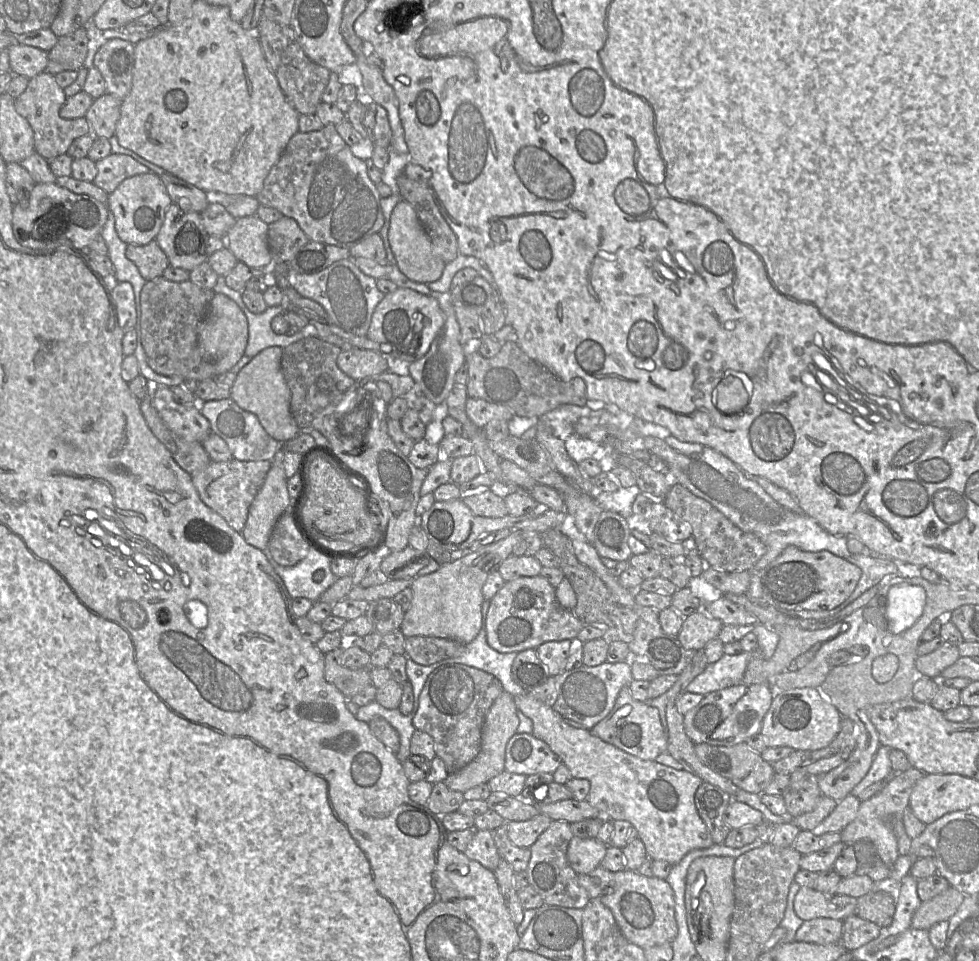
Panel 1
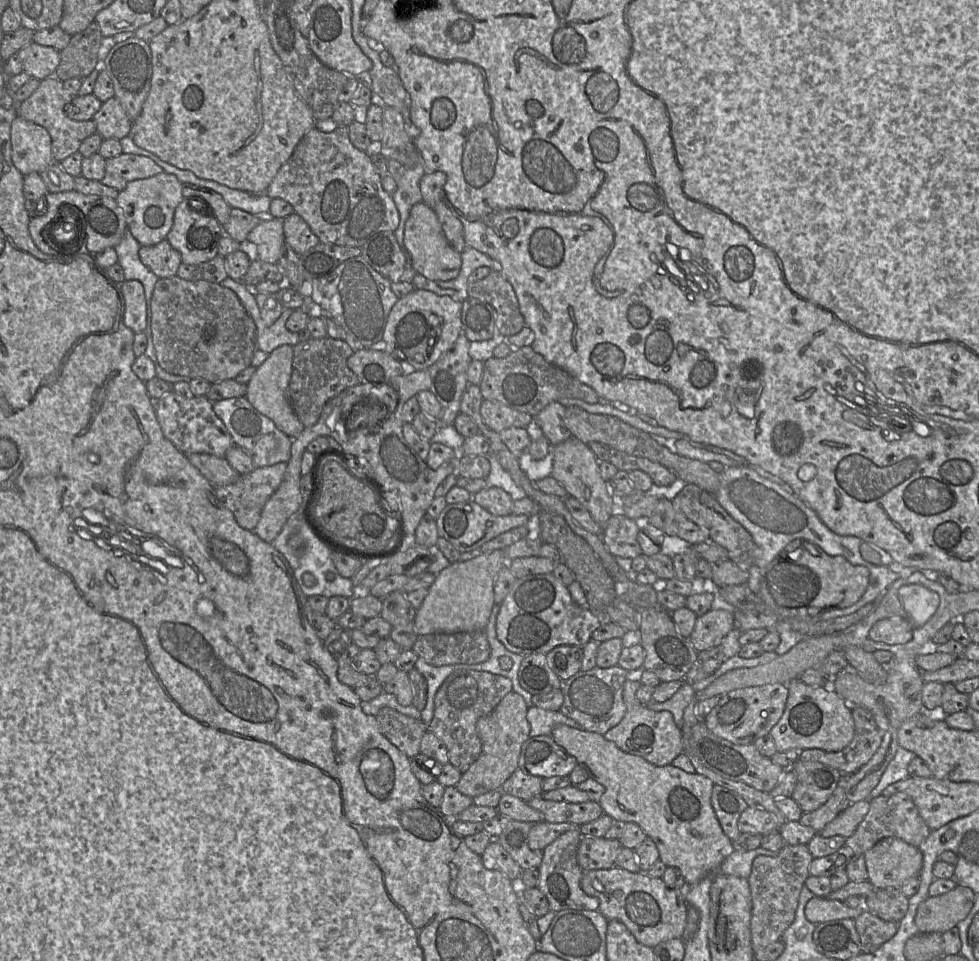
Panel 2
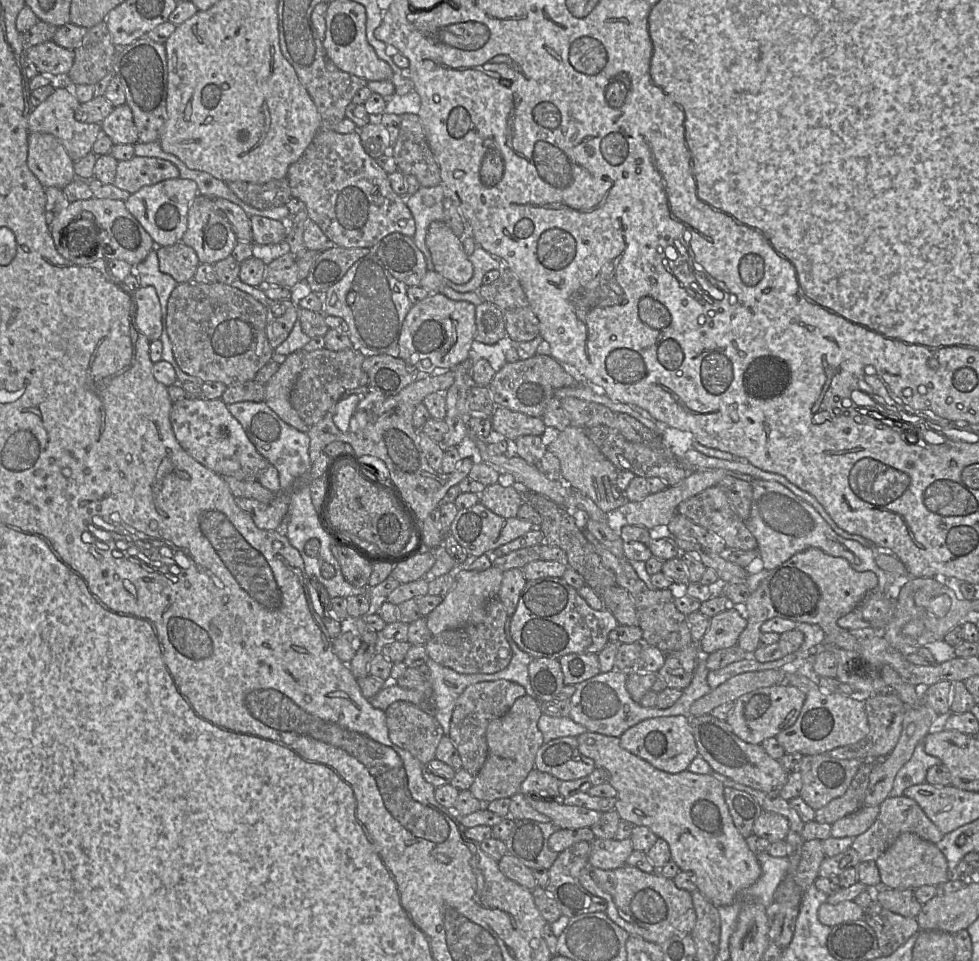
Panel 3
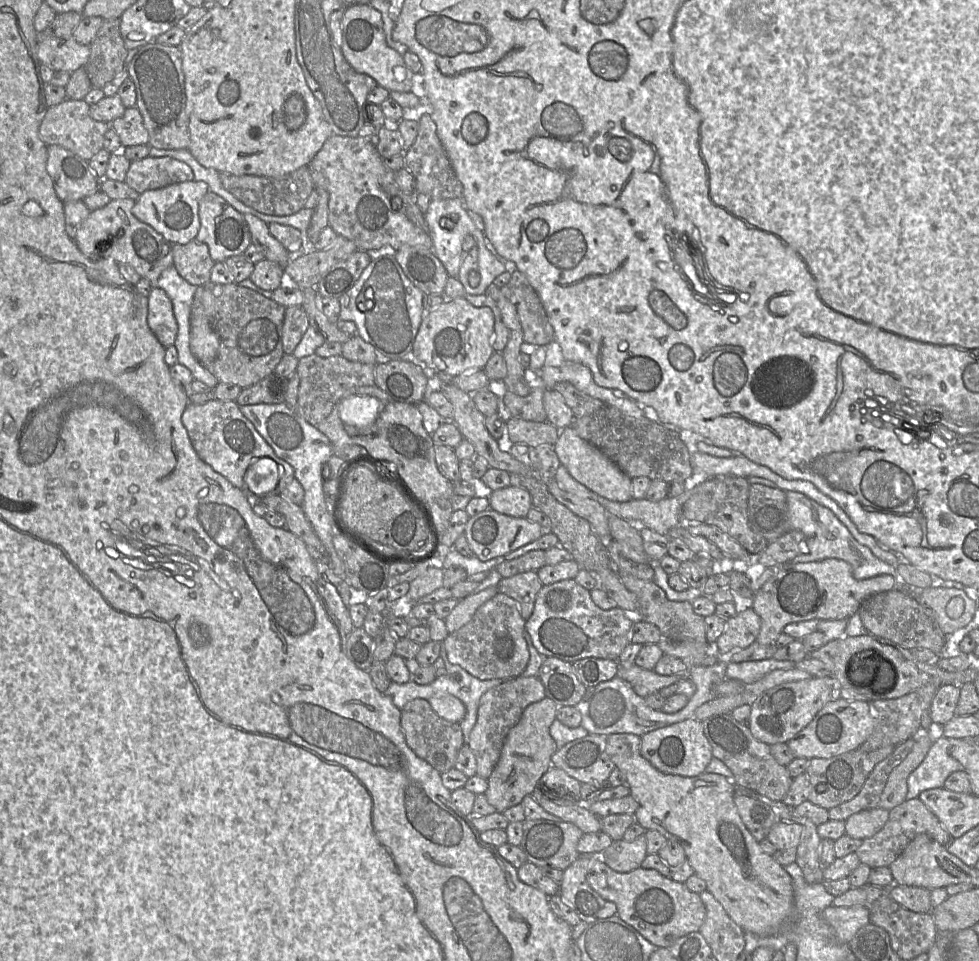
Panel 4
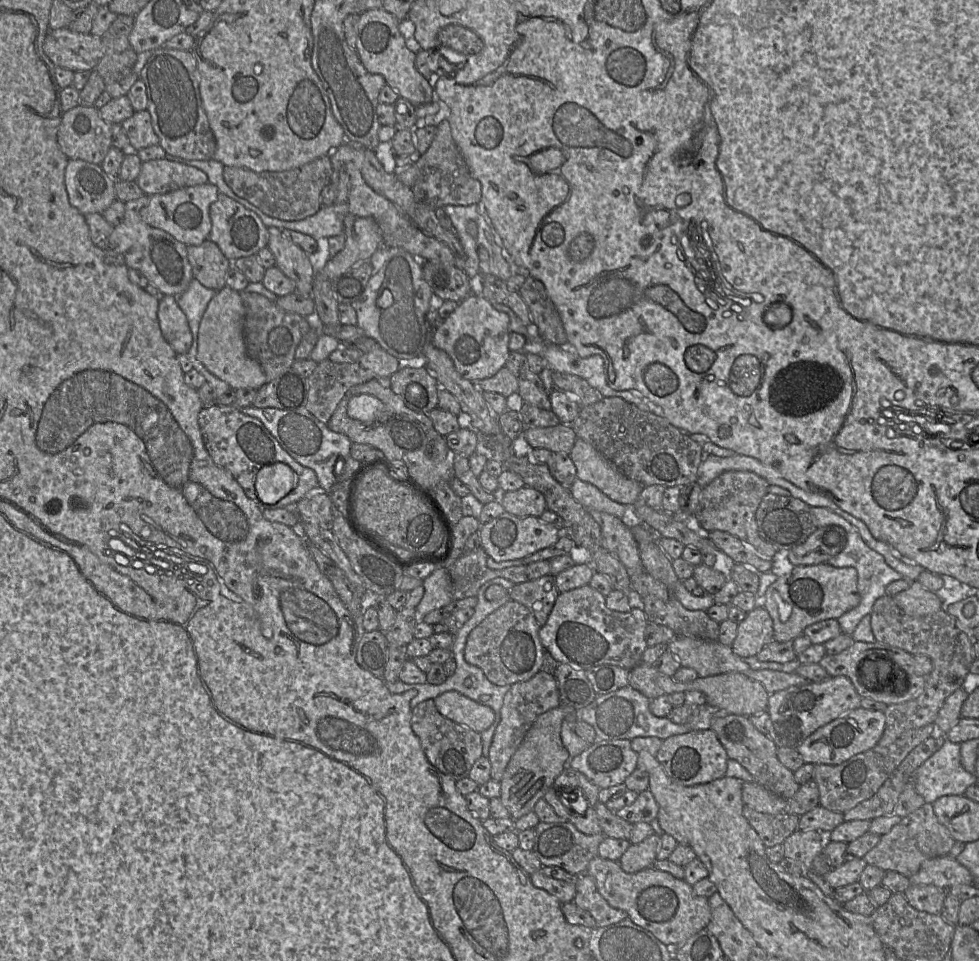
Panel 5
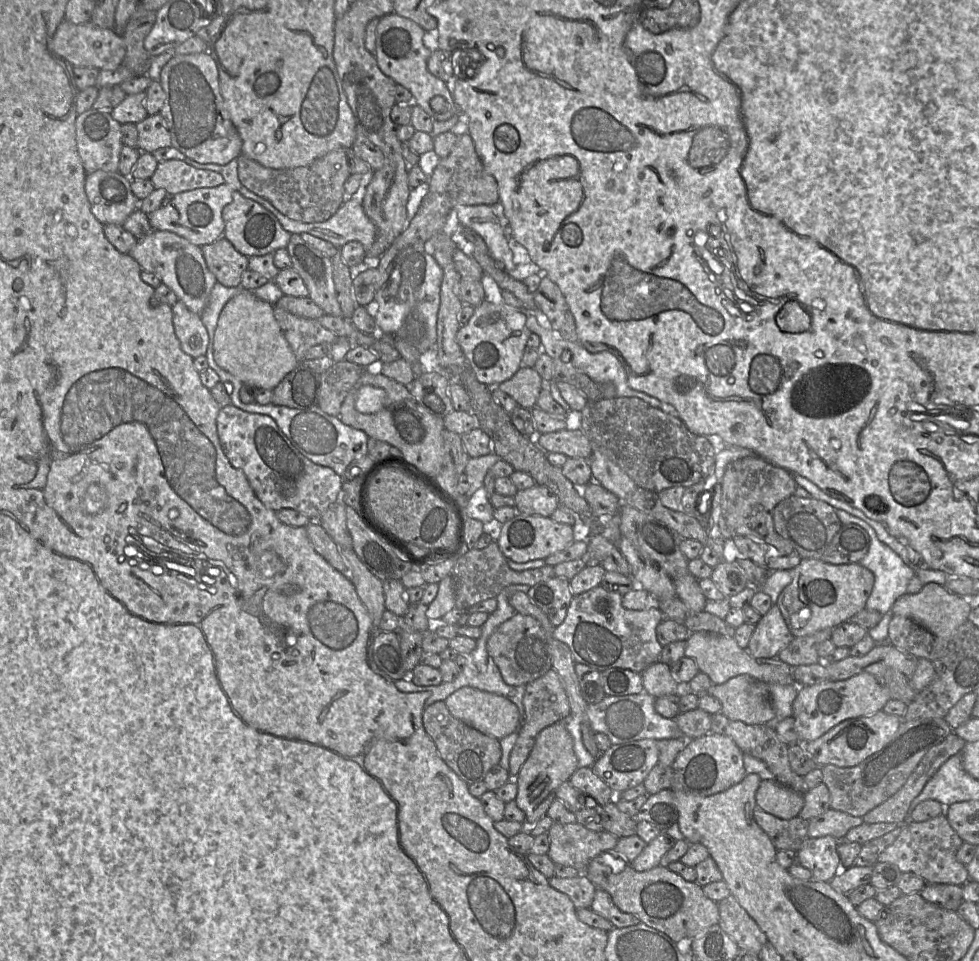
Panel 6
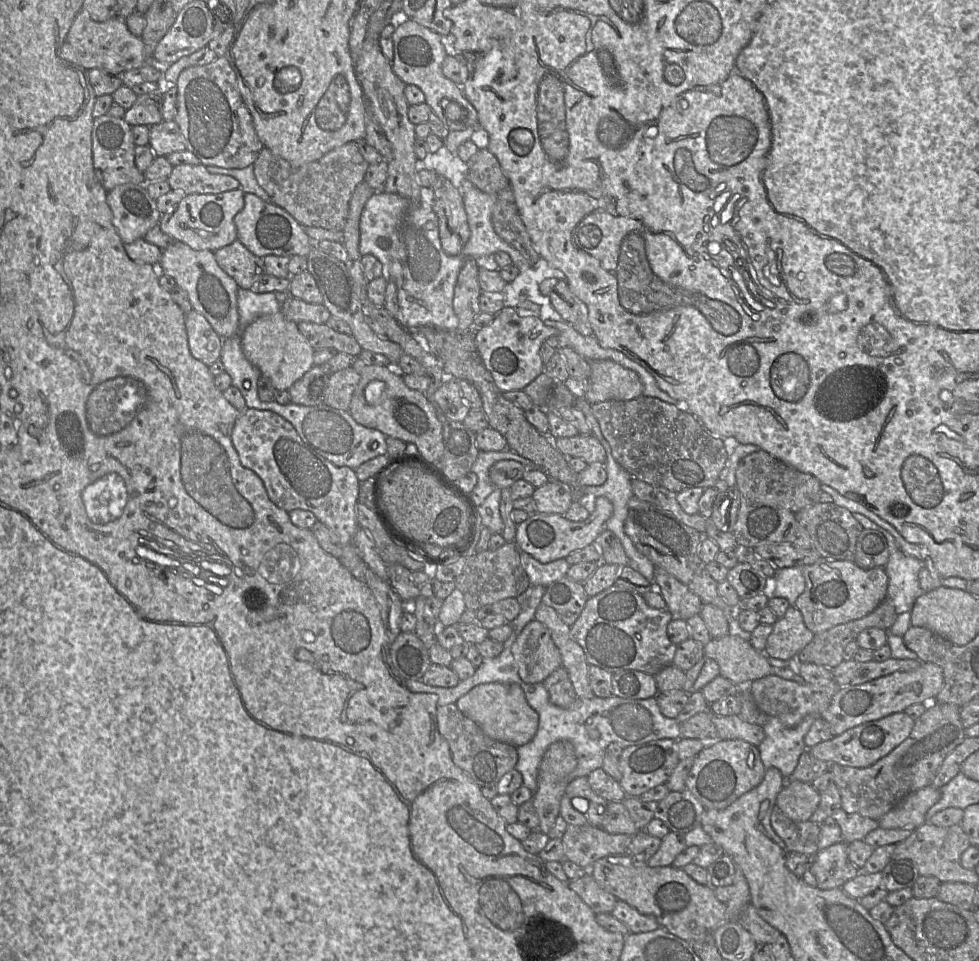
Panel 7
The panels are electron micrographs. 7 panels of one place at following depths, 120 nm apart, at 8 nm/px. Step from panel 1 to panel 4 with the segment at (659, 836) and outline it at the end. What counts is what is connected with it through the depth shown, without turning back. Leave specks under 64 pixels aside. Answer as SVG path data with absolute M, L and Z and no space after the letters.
M622 733L606 737L606 752L615 767L624 775L630 796L639 804L633 815L635 821L646 830L656 830L668 840L675 841L683 847L686 860L691 864L695 874L706 882L706 890L713 894L744 932L759 936L778 934L793 917L793 879L772 855L762 851L759 843L743 823L734 803L734 785L725 776L715 773L705 772L693 777L663 773L641 755L640 747L641 737L638 735Z

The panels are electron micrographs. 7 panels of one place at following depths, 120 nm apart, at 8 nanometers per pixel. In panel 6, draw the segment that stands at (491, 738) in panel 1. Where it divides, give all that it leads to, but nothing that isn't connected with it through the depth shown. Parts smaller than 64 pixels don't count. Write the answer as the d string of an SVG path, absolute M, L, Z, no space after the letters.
M562 721L544 728L536 737L535 744L522 765L516 778L518 791L515 798L517 806L525 813L525 824L535 824L544 817L556 799L558 787L567 782L578 768L573 739Z

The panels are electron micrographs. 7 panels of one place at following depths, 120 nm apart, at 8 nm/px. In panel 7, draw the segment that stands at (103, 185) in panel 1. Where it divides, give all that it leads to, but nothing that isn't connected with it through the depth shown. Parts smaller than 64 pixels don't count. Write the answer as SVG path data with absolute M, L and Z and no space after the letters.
M203 164L173 166L167 181L172 190L181 190L187 195L217 194L240 188L234 177L211 173Z

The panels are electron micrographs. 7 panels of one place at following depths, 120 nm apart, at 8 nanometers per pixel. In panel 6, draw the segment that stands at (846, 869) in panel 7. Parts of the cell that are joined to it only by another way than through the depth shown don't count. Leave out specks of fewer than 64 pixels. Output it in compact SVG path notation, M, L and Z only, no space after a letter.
M832 836L809 837L796 851L796 861L811 871L811 880L829 883L839 871L846 869L841 868L841 861L837 852L838 843L839 840Z

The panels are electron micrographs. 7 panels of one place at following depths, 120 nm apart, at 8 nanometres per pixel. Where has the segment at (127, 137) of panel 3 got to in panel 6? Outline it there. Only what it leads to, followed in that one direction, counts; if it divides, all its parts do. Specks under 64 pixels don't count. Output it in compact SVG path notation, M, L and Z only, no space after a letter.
M160 114L148 115L136 123L138 131L137 147L140 151L153 151L171 146L171 137L165 119Z

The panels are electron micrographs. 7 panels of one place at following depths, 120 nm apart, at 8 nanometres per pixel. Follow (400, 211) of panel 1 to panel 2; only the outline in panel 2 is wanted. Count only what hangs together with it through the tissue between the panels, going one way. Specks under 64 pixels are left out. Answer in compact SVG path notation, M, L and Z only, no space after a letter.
M425 203L412 206L409 217L405 222L403 245L412 267L417 274L434 281L446 281L458 276L462 258L445 237L441 224L435 212Z

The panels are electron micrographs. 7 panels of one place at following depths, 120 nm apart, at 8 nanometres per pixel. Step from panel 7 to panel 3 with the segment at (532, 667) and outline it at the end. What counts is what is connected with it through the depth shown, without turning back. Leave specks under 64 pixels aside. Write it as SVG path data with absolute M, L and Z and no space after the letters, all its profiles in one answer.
M498 597L488 601L483 621L434 635L424 645L429 658L463 674L492 674L505 669L512 658L505 626L509 615Z

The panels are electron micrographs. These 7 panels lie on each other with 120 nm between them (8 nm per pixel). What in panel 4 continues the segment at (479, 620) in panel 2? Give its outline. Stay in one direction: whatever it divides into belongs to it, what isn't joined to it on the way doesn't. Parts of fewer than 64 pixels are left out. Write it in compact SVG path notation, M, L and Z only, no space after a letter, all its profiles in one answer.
M491 586L458 600L454 609L444 619L448 632L454 632L466 625L478 608L498 592L498 587Z

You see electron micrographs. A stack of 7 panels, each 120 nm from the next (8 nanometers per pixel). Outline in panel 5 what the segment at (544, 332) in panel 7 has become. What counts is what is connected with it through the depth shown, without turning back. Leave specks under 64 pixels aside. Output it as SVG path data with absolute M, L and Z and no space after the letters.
M470 294L448 317L438 321L431 341L448 354L463 378L472 381L491 377L505 366L511 333L507 313L496 310L488 299Z

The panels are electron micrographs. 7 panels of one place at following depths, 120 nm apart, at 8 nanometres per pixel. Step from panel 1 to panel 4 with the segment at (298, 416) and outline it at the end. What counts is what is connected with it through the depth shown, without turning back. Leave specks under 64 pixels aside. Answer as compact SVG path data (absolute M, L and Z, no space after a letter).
M313 354L302 357L299 359L297 374L299 386L296 410L313 426L322 422L331 413L347 390L375 384L374 365L351 361L342 355L325 358Z

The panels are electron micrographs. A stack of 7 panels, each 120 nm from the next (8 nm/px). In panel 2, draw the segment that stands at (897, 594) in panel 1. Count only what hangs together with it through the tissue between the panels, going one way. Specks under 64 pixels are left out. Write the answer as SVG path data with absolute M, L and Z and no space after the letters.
M914 571L909 577L913 585L906 586L900 591L900 600L905 612L908 615L907 620L914 628L919 628L925 624L936 612L941 601L941 597L949 593L939 583L927 577L927 573Z

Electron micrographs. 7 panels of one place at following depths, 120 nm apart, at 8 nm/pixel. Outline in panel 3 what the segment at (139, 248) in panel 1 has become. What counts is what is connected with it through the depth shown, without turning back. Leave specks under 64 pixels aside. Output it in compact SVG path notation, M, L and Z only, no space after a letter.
M182 242L168 246L155 247L159 269L169 274L178 283L193 279L200 264L195 250Z

